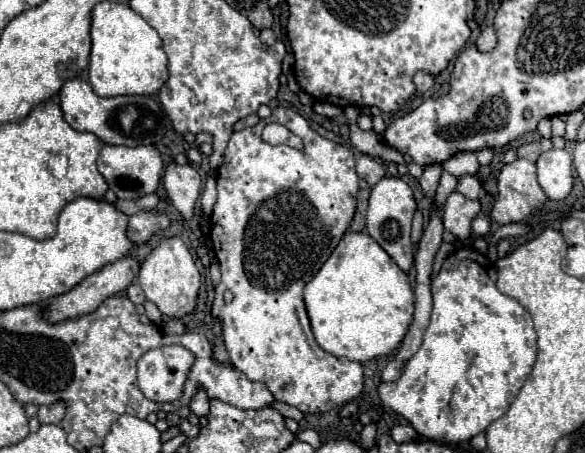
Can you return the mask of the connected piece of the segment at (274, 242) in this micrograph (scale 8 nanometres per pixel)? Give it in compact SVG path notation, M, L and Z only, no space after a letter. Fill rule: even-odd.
M275 107L271 117L231 135L225 149L225 161L217 175L217 191L219 197L211 215L211 241L221 265L221 283L215 289L211 315L221 319L221 331L233 367L245 373L247 379L265 383L277 401L289 403L301 413L325 413L355 399L363 391L361 363L339 359L329 353L317 357L297 319L297 301L303 301L303 287L329 259L353 219L355 197L359 191L353 151L321 137L293 109ZM267 123L285 125L303 139L305 149L297 151L289 145L267 145L261 139L261 131ZM227 289L233 293L229 305L223 303L223 291Z

